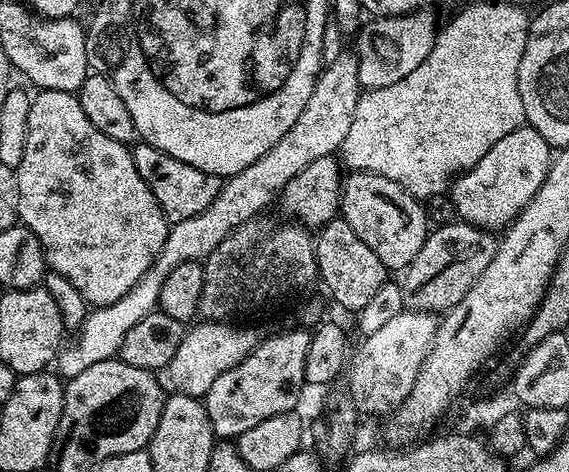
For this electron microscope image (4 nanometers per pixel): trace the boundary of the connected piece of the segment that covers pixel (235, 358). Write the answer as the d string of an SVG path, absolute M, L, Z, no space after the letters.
M199 321L188 326L183 333L181 345L177 345L177 353L173 353L173 361L165 368L165 375L171 378L176 392L181 395L206 396L209 385L221 377L233 365L245 361L257 342L257 336L251 331L238 331L227 321Z

